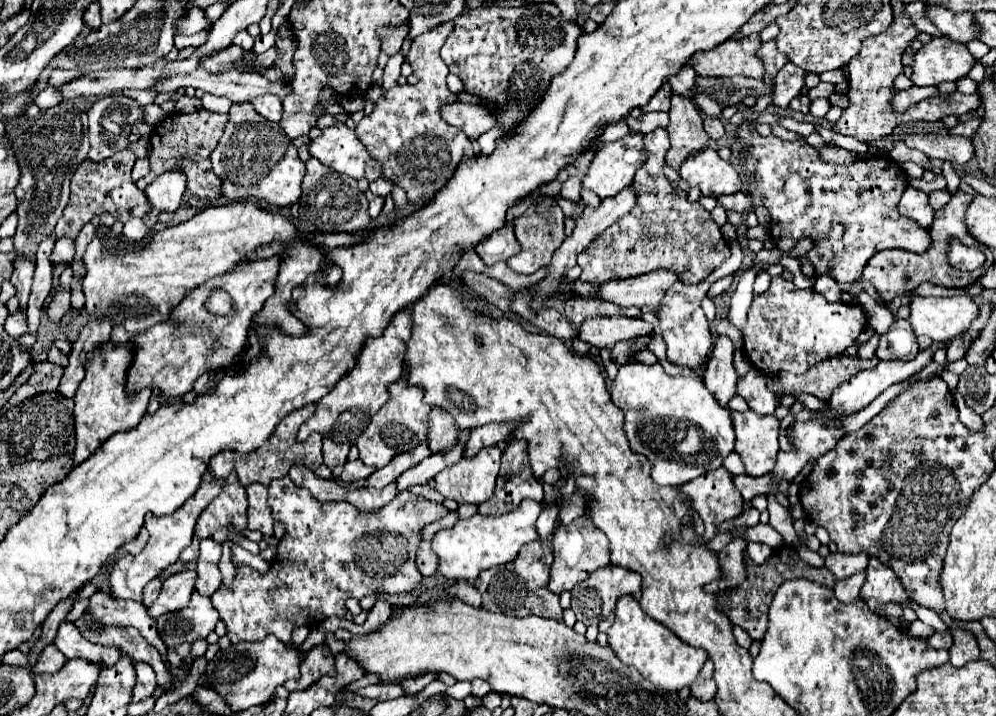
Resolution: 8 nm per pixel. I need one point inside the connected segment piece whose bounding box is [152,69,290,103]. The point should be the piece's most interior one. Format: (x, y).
(238, 87)

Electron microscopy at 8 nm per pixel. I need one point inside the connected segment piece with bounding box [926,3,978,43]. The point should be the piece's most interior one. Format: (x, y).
(960, 27)

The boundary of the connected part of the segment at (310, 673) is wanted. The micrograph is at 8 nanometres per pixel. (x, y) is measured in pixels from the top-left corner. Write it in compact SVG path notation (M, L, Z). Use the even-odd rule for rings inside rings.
M316 645L304 653L304 659L300 663L300 679L286 681L284 687L288 691L304 691L314 681L318 681L322 675L336 675L334 655L332 655L332 651L328 651L328 647Z

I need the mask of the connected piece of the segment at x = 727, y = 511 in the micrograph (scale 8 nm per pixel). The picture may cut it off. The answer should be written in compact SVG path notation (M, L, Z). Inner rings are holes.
M724 467L700 475L692 483L682 485L682 491L692 499L692 507L700 513L708 541L716 535L718 525L740 515L744 509L744 499L736 485L732 483L734 475Z

